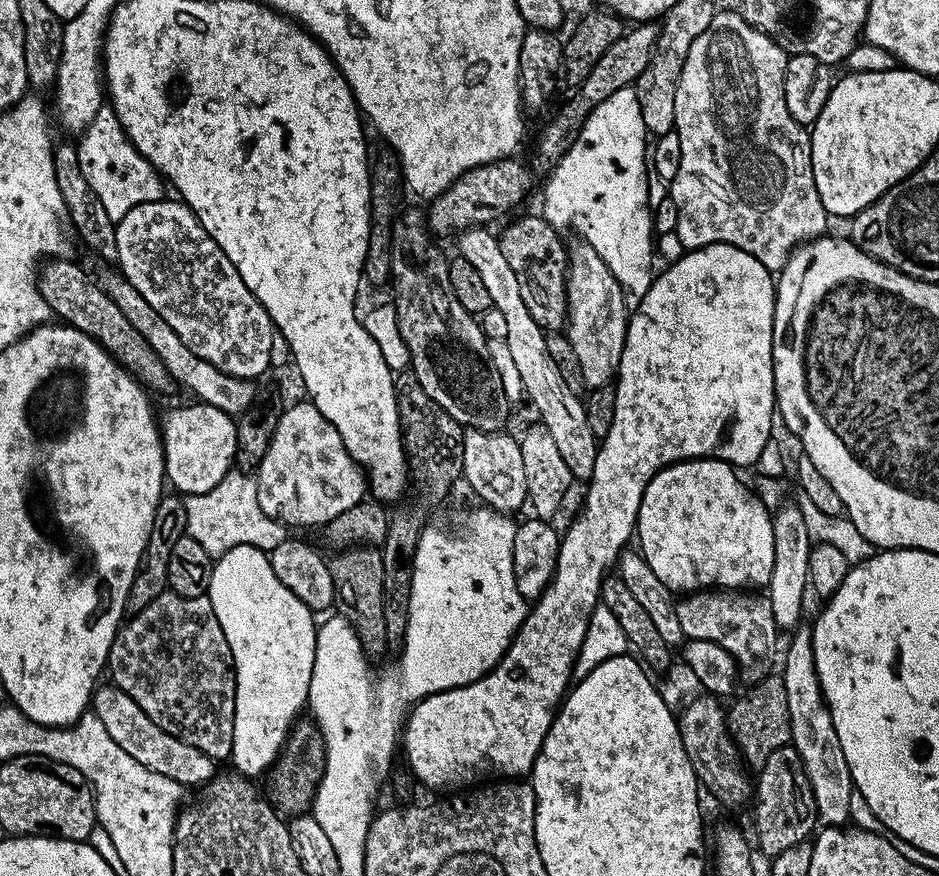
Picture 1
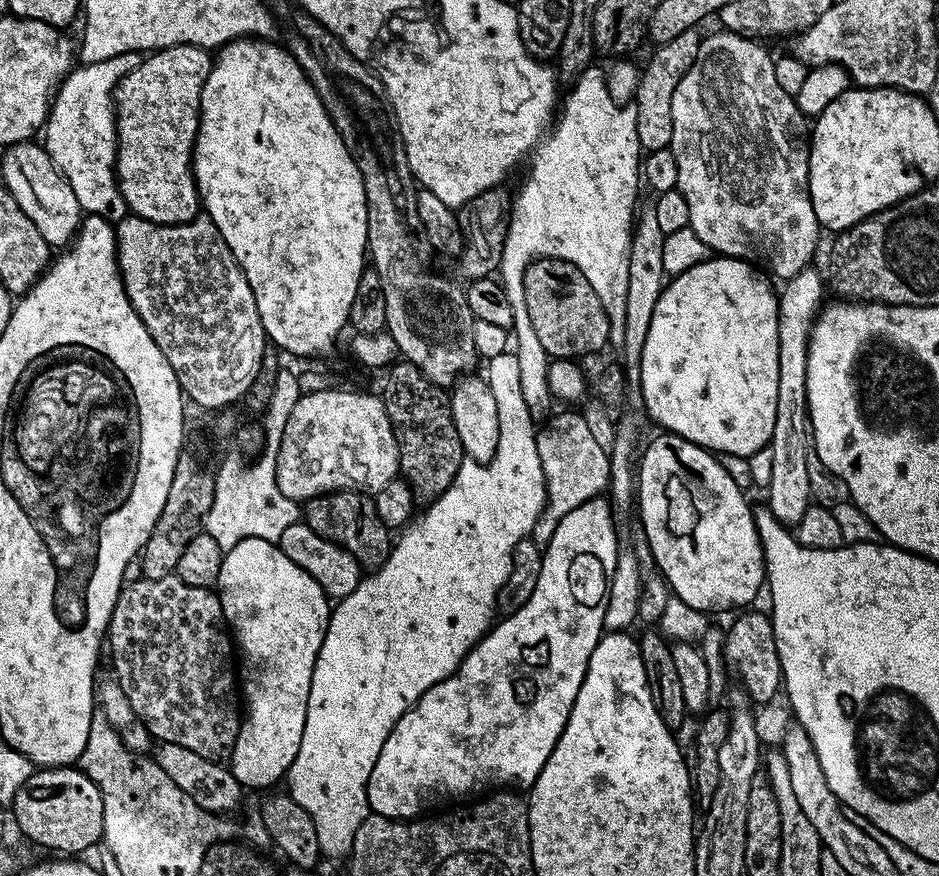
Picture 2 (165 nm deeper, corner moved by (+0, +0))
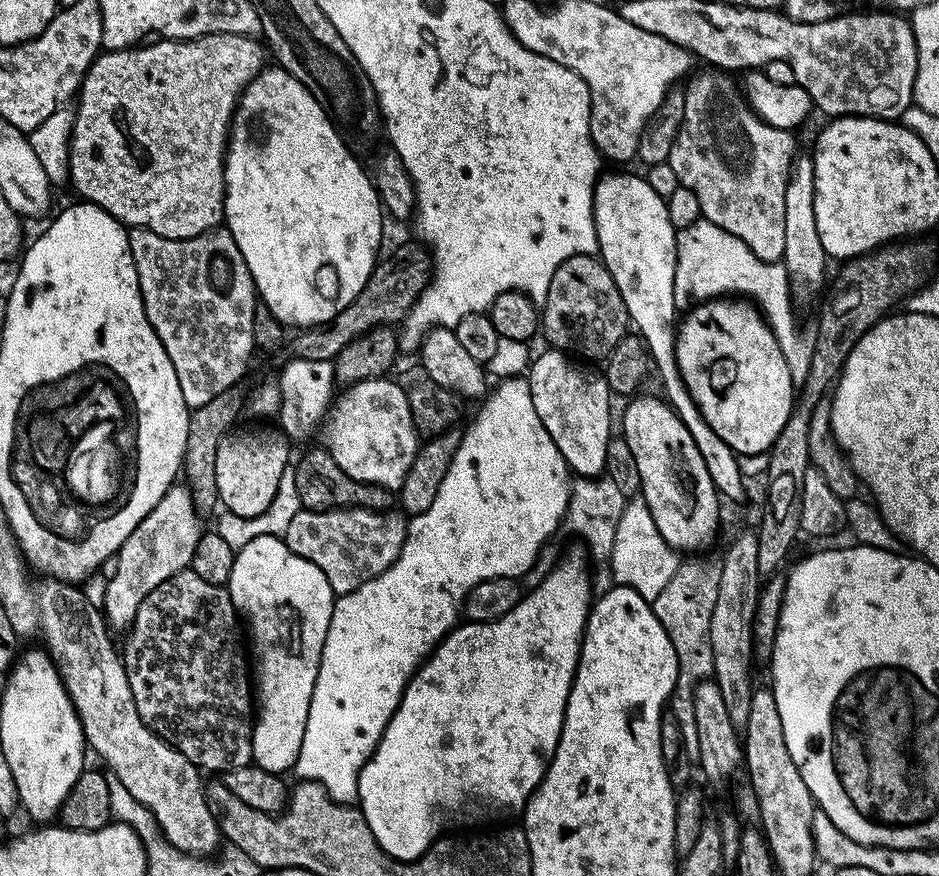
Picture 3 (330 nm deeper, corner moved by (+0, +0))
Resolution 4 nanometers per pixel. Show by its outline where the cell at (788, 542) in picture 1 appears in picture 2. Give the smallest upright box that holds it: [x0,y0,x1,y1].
[766,266,826,526]

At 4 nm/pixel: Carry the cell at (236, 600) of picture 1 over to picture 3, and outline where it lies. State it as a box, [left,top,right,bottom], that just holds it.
[226,536,334,774]

